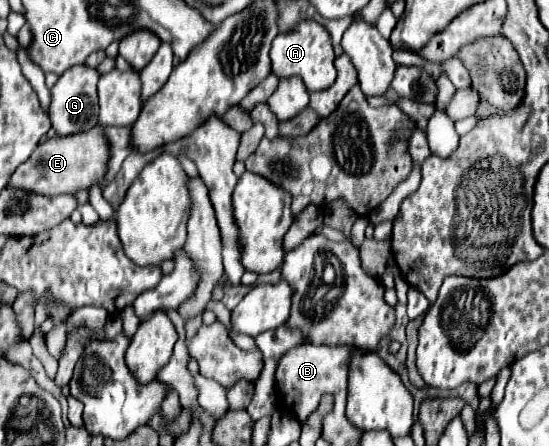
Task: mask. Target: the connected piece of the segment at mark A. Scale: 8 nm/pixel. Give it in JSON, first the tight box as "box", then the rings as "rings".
{"box":[270,19,336,91],"rings":[[[304,19],[300,21],[292,31],[288,33],[278,33],[276,39],[272,41],[270,49],[270,59],[272,59],[272,71],[278,77],[292,77],[300,75],[302,81],[306,83],[308,91],[322,91],[330,87],[336,79],[336,69],[334,69],[334,49],[328,31],[314,19]]]}

